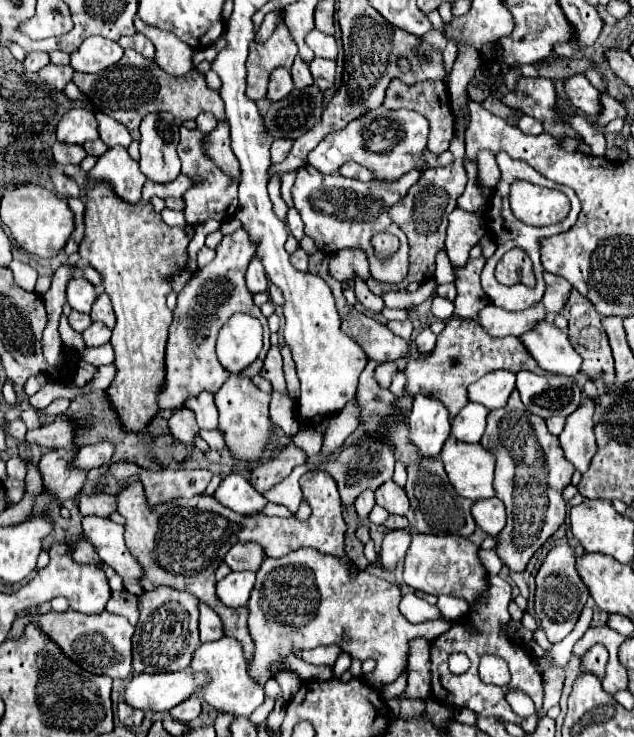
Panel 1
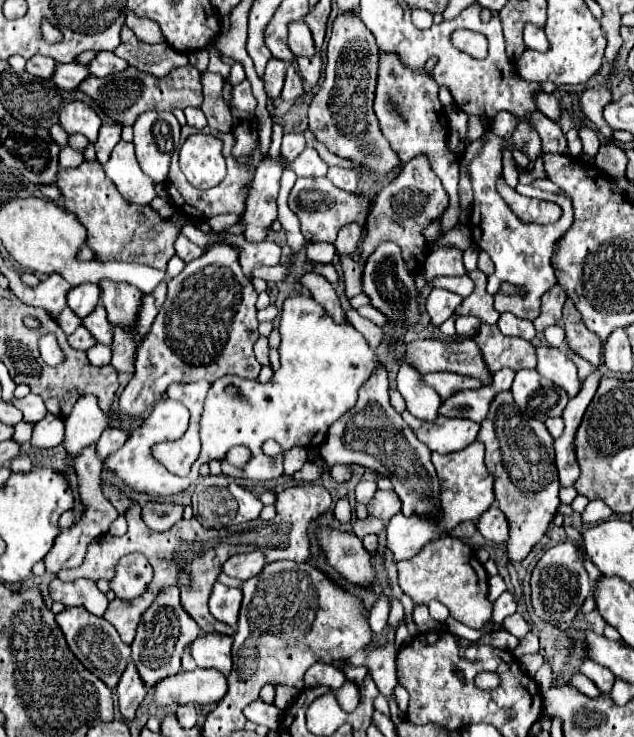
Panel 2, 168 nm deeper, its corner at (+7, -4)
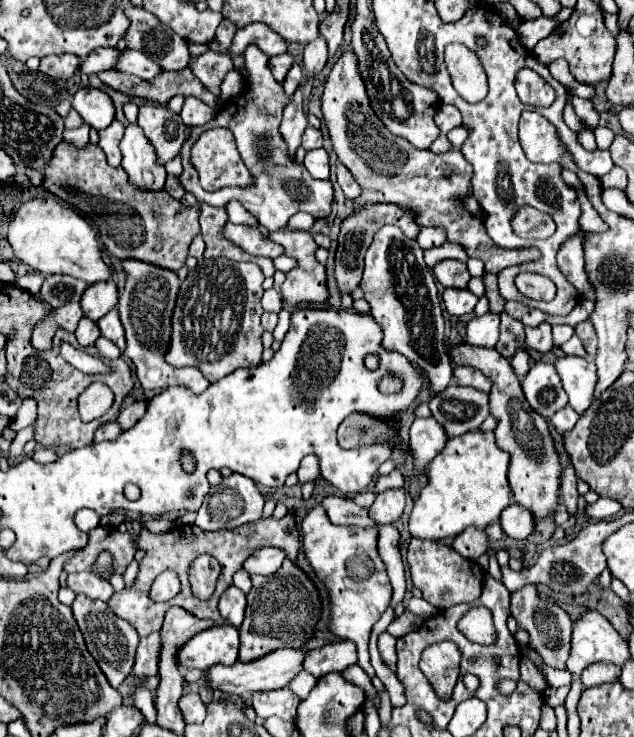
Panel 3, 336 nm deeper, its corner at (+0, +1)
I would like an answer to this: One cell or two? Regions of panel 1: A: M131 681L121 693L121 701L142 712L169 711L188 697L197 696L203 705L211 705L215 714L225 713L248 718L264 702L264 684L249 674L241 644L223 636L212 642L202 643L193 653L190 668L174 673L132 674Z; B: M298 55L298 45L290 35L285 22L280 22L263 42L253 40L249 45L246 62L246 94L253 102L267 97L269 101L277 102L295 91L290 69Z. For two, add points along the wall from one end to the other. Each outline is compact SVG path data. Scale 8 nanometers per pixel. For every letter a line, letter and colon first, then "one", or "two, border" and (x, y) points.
A: two, border (188, 669), (193, 673), (201, 673), (205, 677), (205, 680), (193, 693), (194, 695)
B: two, border (289, 70), (286, 67), (277, 67), (268, 76), (265, 96)

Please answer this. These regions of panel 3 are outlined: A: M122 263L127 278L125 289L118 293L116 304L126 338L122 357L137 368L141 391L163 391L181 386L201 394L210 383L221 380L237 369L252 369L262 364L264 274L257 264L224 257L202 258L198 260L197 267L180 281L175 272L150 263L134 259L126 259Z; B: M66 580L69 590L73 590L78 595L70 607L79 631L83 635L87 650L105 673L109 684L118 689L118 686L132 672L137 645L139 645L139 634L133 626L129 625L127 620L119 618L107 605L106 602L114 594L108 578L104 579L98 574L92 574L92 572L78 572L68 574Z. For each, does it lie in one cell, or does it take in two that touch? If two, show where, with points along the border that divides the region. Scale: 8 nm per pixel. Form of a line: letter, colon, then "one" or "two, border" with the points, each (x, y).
A: two, border (180, 281), (170, 318), (168, 346), (163, 358), (176, 367), (195, 367), (209, 383)
B: two, border (78, 595), (80, 593), (93, 599), (101, 599), (105, 603)

